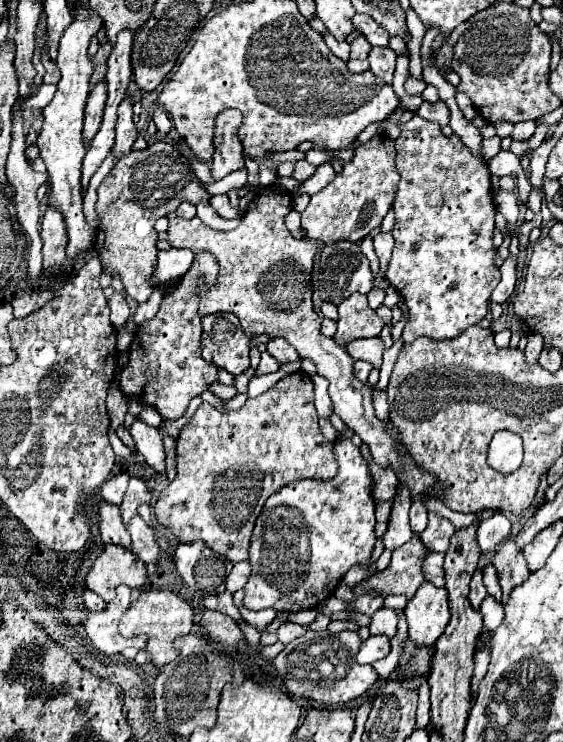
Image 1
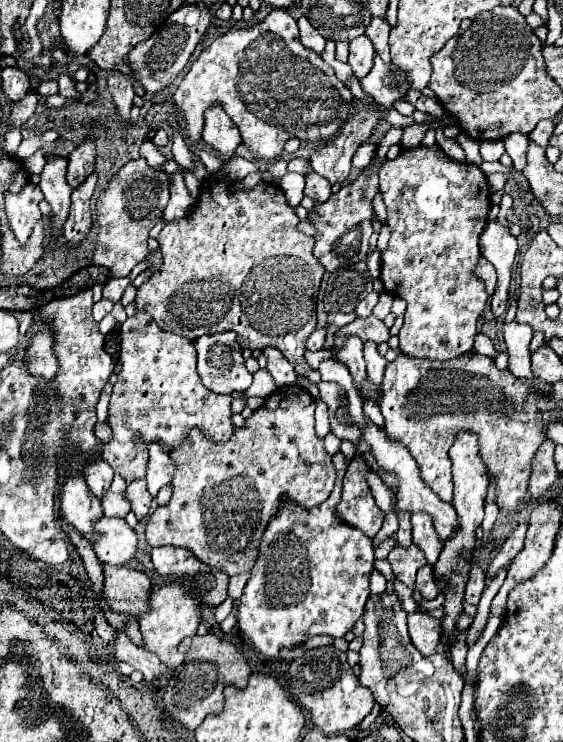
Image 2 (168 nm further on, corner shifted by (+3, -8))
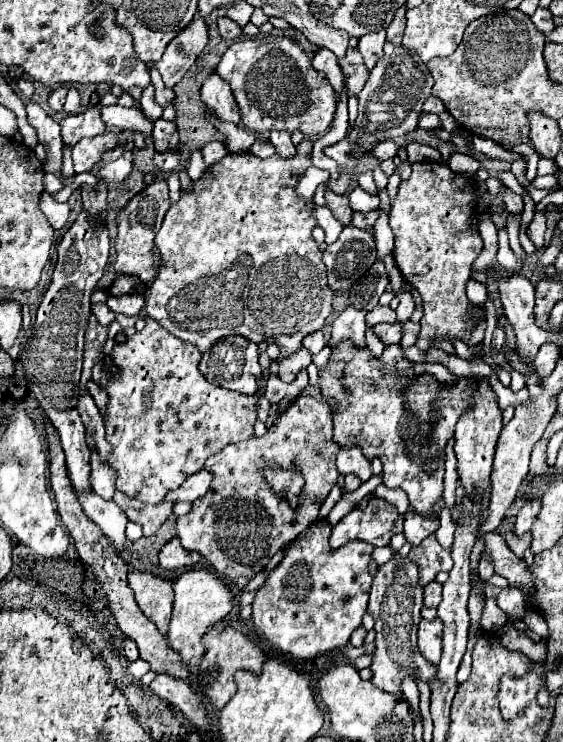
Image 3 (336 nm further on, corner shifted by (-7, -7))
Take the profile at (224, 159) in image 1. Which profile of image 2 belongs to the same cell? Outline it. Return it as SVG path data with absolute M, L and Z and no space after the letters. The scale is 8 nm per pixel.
M218 103L214 107L206 109L202 139L208 145L212 145L216 151L228 153L228 155L232 155L236 151L236 147L242 143L238 127L228 117L228 113L222 107L218 107Z

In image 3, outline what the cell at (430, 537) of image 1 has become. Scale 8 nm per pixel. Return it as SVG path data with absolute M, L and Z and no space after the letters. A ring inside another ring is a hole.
M342 342L338 348L332 350L330 366L320 370L320 386L322 396L336 398L338 410L334 414L334 442L340 446L362 446L362 452L368 460L378 456L384 464L384 484L402 488L408 498L410 506L422 516L436 516L432 512L434 504L442 498L444 492L444 468L436 470L436 474L424 474L420 466L408 462L404 454L404 442L400 442L398 424L404 418L404 398L400 398L400 390L404 382L412 378L412 362L404 358L400 344L388 346L380 358L374 358L368 348L360 350L354 348L350 342ZM342 388L350 388L350 394L344 394Z

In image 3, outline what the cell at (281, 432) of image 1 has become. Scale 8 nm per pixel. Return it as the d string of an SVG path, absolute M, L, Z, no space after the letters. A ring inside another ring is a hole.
M298 396L262 438L250 436L206 460L204 468L212 472L212 484L202 498L192 502L188 514L176 518L176 538L186 550L200 552L228 582L242 590L282 546L318 518L320 504L338 478L338 450L338 444L332 440L328 404L314 396ZM264 468L296 468L304 476L304 488L296 508L268 486Z

